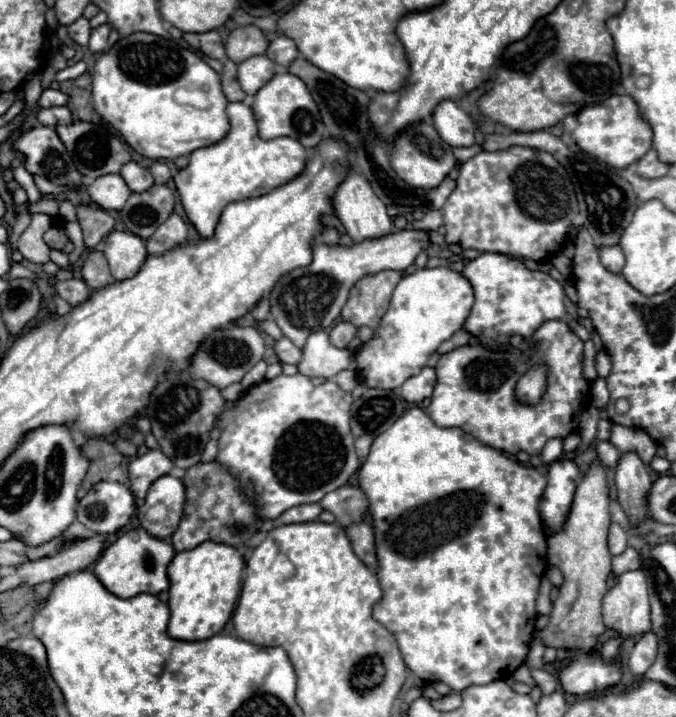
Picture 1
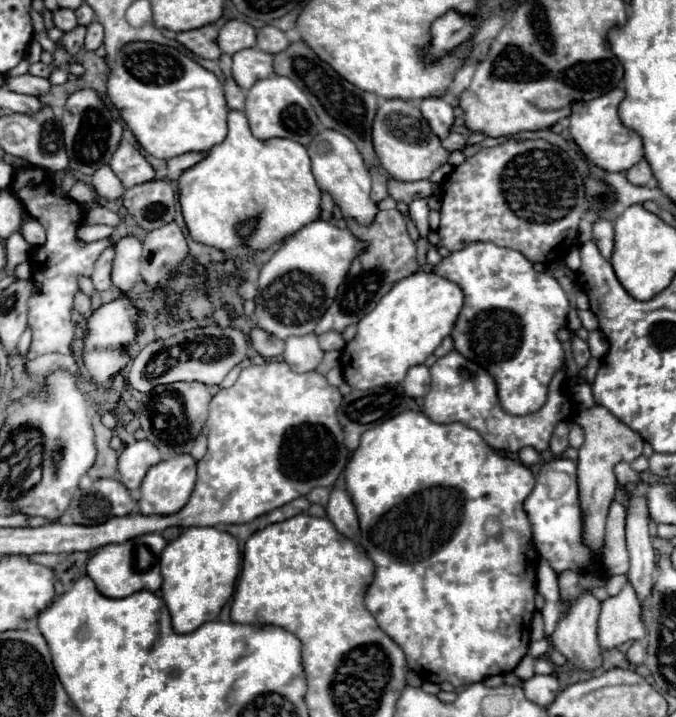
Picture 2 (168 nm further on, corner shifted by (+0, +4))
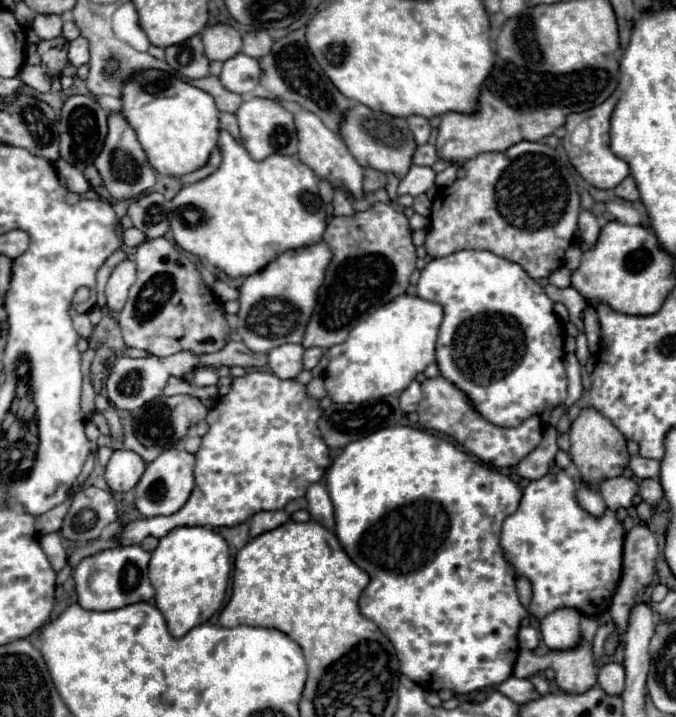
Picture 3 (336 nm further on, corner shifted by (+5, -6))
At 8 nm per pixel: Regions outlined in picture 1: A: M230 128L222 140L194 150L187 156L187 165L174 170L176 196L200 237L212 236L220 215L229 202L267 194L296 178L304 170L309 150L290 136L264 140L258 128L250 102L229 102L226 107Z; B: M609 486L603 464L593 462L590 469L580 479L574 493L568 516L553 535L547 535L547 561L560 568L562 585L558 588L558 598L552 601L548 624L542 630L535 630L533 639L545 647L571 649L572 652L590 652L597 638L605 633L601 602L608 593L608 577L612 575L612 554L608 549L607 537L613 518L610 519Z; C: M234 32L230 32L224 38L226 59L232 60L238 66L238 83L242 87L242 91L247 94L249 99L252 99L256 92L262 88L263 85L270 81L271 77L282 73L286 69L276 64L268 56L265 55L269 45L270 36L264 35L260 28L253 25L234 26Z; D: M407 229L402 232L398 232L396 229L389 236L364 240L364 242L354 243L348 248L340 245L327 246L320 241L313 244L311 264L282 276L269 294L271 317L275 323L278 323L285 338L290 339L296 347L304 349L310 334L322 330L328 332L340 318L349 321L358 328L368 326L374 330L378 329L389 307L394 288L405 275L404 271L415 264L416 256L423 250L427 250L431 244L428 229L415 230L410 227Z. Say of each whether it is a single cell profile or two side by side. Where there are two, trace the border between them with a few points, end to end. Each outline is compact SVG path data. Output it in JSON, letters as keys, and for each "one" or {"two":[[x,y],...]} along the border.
{"A":"one","B":"one","C":{"two":[[264,54],[252,55],[237,64]]},"D":{"two":[[403,271],[385,269],[364,275],[349,290],[340,310],[340,317]]}}

